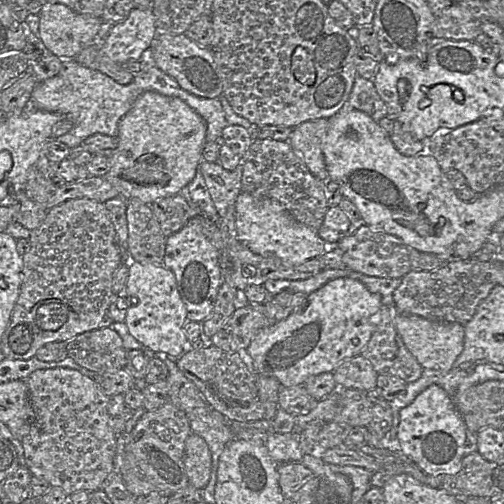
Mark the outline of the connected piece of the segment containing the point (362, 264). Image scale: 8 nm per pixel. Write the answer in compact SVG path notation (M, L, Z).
M365 224L352 235L346 234L338 242L343 252L342 260L345 268L368 276L383 278L402 278L413 270L410 260L410 247L397 236L374 229Z

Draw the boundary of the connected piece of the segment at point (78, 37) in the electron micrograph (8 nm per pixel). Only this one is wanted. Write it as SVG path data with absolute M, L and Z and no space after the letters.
M45 2L39 14L39 37L46 48L59 58L75 58L86 46L96 41L102 20L73 11L60 3Z

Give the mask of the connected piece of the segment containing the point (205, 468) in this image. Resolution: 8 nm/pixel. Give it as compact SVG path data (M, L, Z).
M191 433L185 442L184 466L189 484L204 489L211 476L212 457L206 441Z

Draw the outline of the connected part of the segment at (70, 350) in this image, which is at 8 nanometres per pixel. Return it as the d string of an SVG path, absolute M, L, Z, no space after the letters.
M110 327L84 332L66 344L67 355L97 374L124 369L127 351L121 337Z

